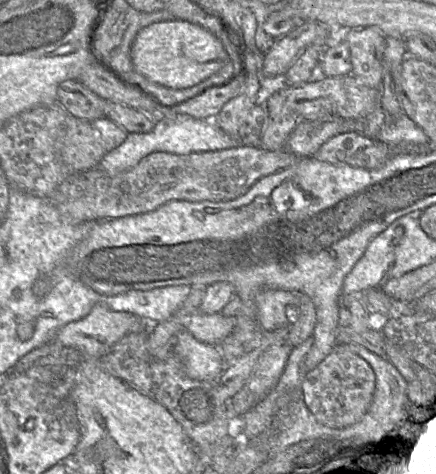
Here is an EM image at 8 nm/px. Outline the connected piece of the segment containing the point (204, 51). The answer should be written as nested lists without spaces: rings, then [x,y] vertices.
[[[177,18],[142,29],[131,47],[135,71],[151,82],[173,89],[199,84],[217,73],[228,58],[223,44],[213,34],[197,24]]]

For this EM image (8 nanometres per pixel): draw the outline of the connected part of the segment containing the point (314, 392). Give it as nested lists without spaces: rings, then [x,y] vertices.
[[[338,344],[315,369],[307,374],[302,385],[305,403],[311,413],[320,423],[338,430],[344,430],[361,422],[369,413],[376,392],[376,372],[354,351],[354,345],[359,344]]]

